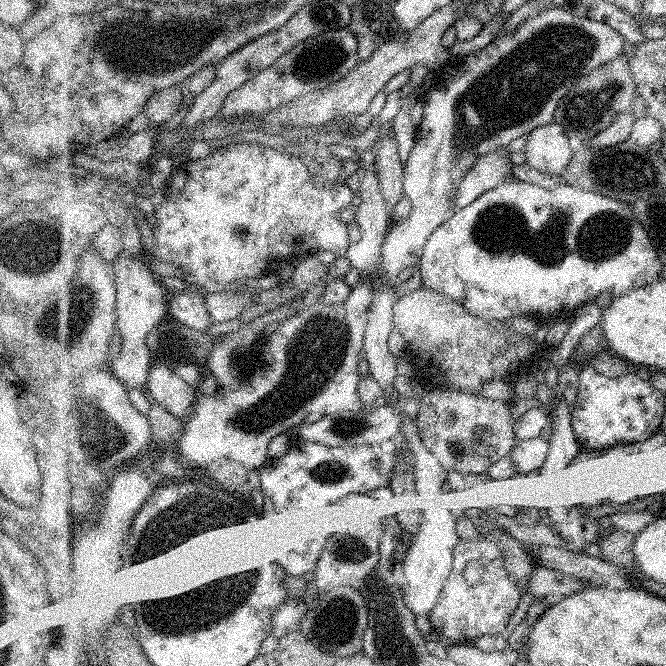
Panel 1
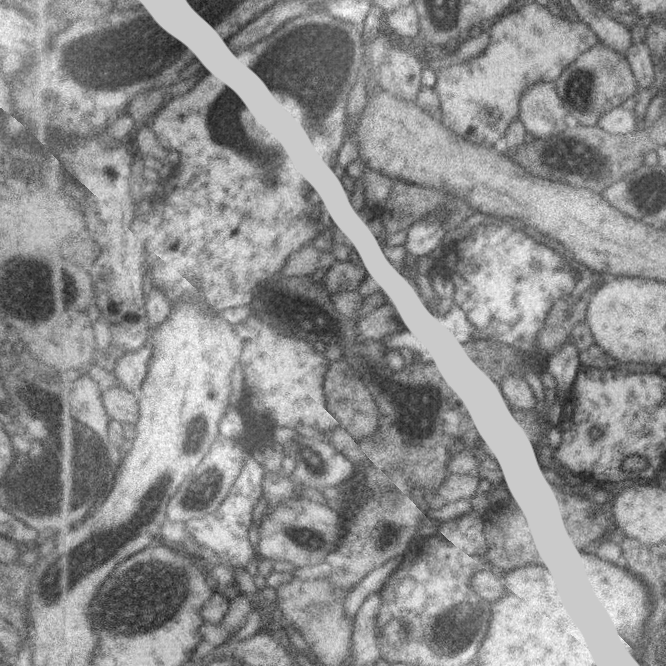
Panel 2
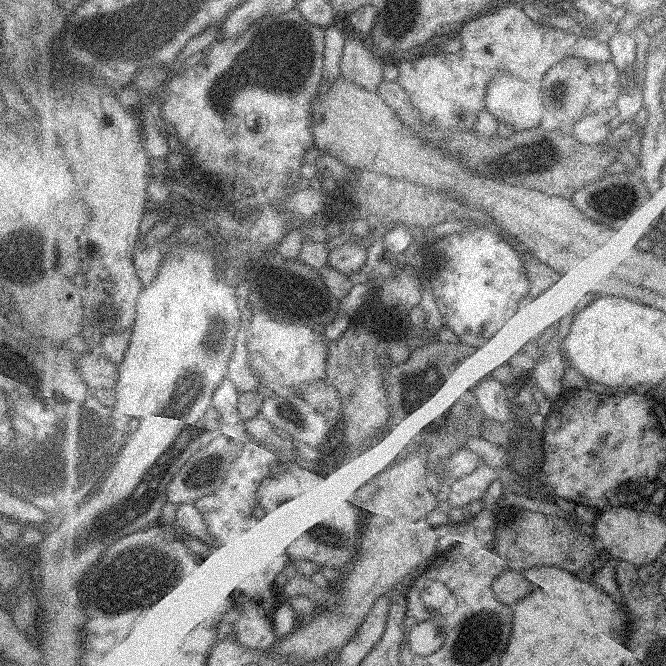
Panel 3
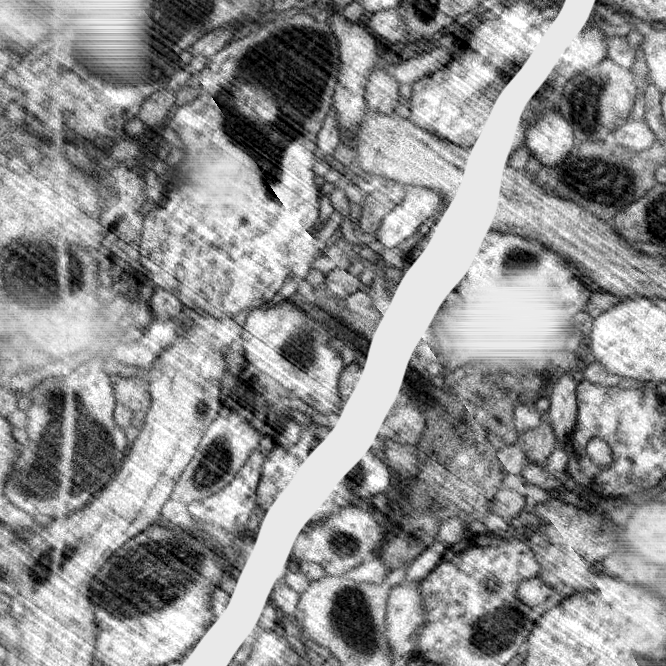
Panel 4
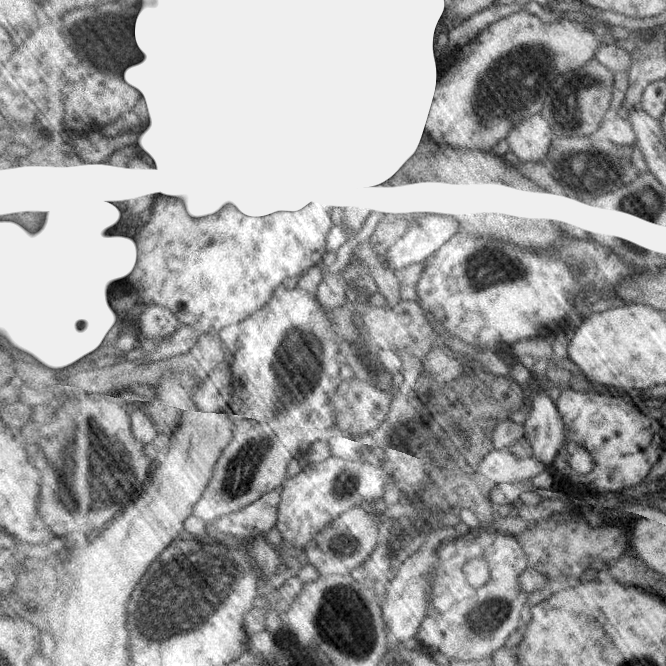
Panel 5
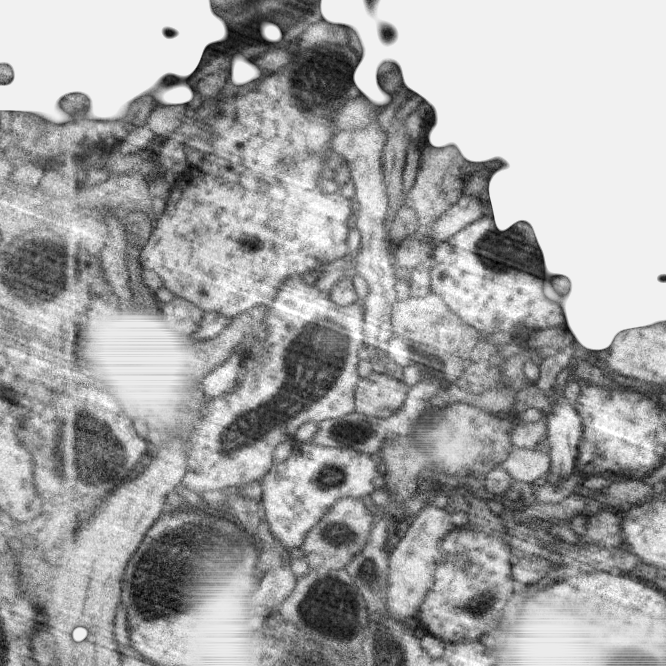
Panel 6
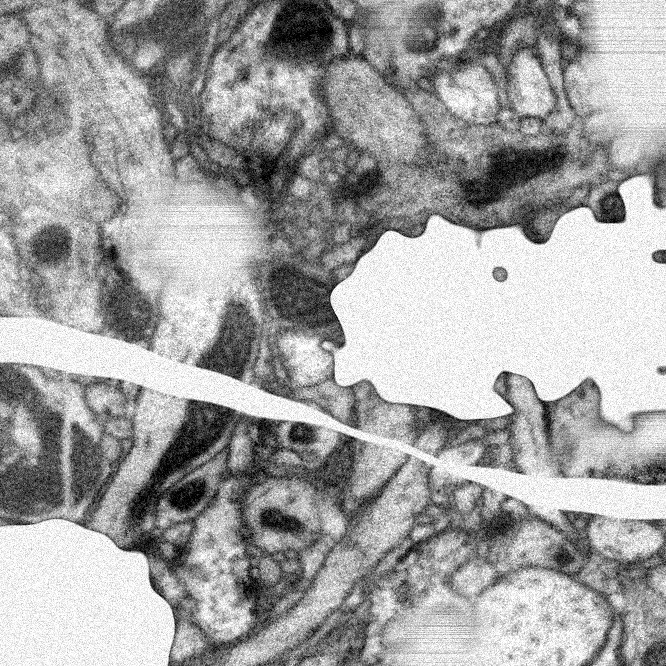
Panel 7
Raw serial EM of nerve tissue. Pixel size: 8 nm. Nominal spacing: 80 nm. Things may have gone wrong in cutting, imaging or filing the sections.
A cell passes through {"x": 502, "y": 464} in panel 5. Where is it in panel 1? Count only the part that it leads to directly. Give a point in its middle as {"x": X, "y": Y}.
{"x": 530, "y": 456}

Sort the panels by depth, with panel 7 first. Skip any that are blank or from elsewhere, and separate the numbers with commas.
7, 3, 2, 4, 5, 6, 1

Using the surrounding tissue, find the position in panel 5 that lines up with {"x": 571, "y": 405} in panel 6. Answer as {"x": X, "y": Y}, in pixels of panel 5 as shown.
{"x": 555, "y": 411}

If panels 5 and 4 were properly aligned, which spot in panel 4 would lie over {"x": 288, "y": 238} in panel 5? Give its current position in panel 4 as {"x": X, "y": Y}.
{"x": 293, "y": 238}

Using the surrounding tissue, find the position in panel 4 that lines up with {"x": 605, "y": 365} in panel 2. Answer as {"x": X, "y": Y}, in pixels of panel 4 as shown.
{"x": 602, "y": 382}

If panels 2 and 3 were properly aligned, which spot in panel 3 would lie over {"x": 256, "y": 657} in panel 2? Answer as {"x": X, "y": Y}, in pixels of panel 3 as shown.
{"x": 285, "y": 662}

